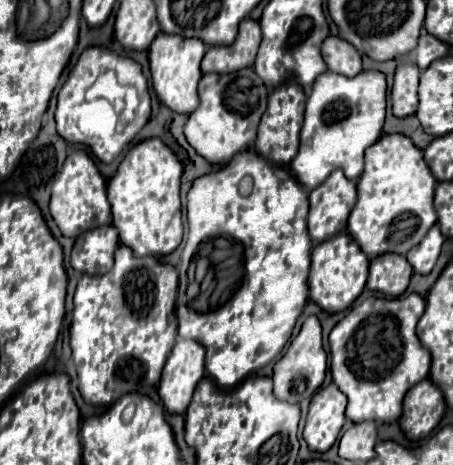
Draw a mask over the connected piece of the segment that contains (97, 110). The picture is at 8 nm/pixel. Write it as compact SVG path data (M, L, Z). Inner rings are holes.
M98 46L86 48L82 52L82 56L78 58L76 66L72 68L72 72L68 74L68 80L66 80L66 84L62 86L62 90L58 94L58 106L56 106L58 134L70 144L90 146L98 160L102 160L104 164L110 164L134 140L134 136L142 130L142 126L148 122L148 118L150 118L150 94L148 94L148 82L146 82L146 78L142 74L140 64L134 62L132 58L122 58L122 56L118 56L116 52L112 52L108 48L98 48ZM106 70L116 70L118 80L126 80L126 84L134 86L138 90L138 94L140 94L140 108L136 112L136 118L122 132L116 130L118 114L110 114L110 104L106 104L106 100L96 100L96 102L86 102L84 100L84 92Z

